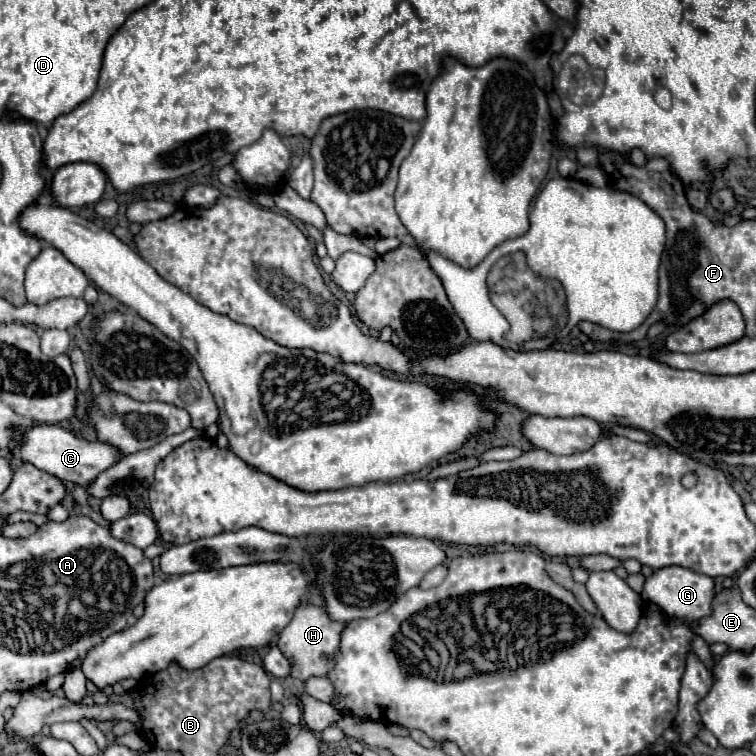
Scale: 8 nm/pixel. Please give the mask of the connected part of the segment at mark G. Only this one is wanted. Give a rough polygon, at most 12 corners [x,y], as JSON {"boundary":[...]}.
{"boundary":[[687,567],[653,571],[641,597],[669,617],[711,613],[713,579]]}

